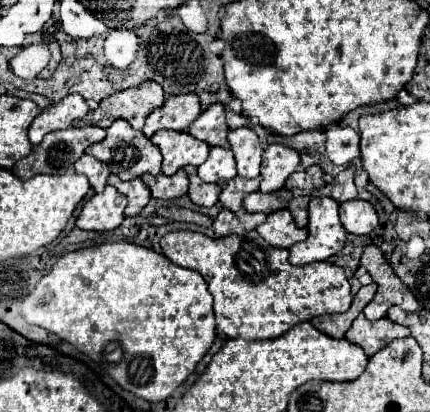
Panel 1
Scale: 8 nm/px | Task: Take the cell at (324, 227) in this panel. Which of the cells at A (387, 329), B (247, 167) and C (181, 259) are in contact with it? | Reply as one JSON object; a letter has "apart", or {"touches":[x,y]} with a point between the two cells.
{"A":"apart","B":"apart","C":{"touches":[305,264]}}

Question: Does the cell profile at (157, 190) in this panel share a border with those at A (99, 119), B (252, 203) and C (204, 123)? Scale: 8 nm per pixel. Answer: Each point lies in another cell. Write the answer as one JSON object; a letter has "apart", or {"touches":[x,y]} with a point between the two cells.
{"A":"apart","B":"apart","C":"apart"}

